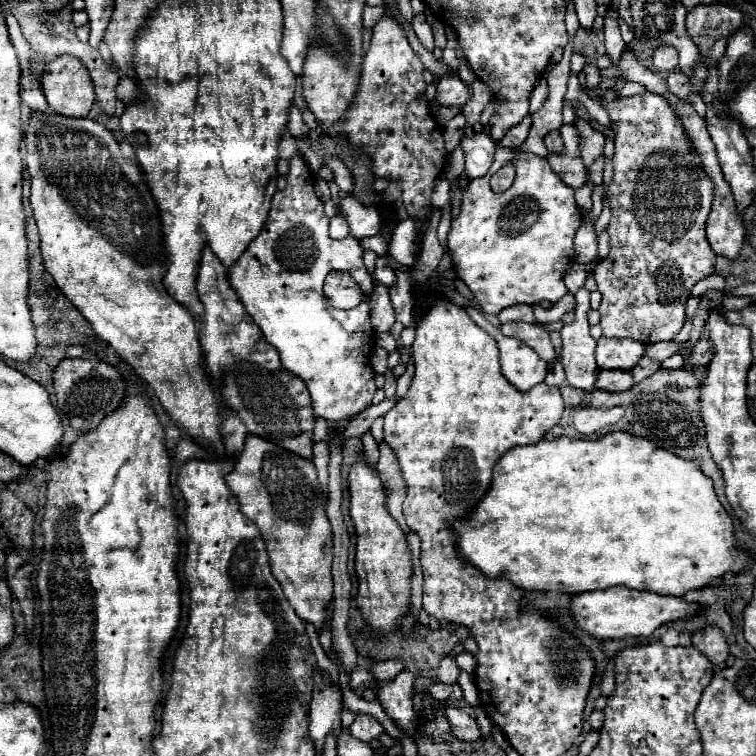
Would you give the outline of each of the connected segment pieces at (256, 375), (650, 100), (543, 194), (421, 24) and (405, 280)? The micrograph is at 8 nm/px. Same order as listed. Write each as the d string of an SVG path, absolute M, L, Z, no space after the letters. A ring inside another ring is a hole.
M204 249L198 263L196 293L204 307L202 317L196 321L198 337L222 401L244 421L248 433L268 439L312 461L312 429L316 415L312 411L314 407L306 383L282 367L272 345L258 341L258 335L262 335L260 329L252 323L252 319L246 319L248 313L228 283L226 267L210 249Z
M648 91L644 95L616 97L614 101L606 101L606 99L598 97L598 101L602 103L602 107L606 109L606 113L608 113L608 117L612 121L610 131L614 133L614 145L616 145L616 151L614 151L614 157L612 157L612 161L614 161L614 179L608 185L608 203L610 203L610 209L612 209L612 219L610 219L610 225L608 225L610 255L606 259L602 259L600 265L594 271L598 291L602 293L602 303L598 307L598 311L600 311L600 323L598 325L602 327L606 337L634 339L634 341L646 343L646 345L648 343L658 343L658 341L670 341L670 339L674 339L674 335L684 325L684 315L686 315L684 311L686 311L686 301L690 297L692 285L714 273L716 255L710 249L710 245L706 241L706 231L704 231L704 225L706 225L706 219L708 219L708 213L710 213L710 207L712 207L712 199L714 199L714 185L712 185L712 179L708 177L708 173L704 171L700 157L696 155L696 151L692 151L692 143L688 141L690 137L688 137L688 133L686 133L686 129L682 125L682 119L676 115L674 107L668 103L668 99L664 95Z
M496 147L496 155L492 161L492 167L484 177L470 179L468 189L462 197L460 215L452 223L452 229L448 233L448 245L454 267L458 271L458 277L466 283L466 287L474 295L474 303L490 315L498 315L500 309L516 305L516 303L538 303L538 301L552 301L556 303L562 299L568 289L562 281L564 271L572 265L574 259L574 235L582 223L578 205L574 201L574 189L568 187L560 175L552 171L548 161L540 155L528 155L528 159L522 161L522 155L516 155L512 149L500 149ZM514 159L516 163L516 179L512 187L504 193L494 193L490 189L490 177L506 163Z
M424 13L414 15L412 27L414 27L414 31L416 31L416 35L418 35L420 43L422 43L426 49L430 49L430 51L432 51L432 49L434 49L434 35L432 35L432 27L430 27L430 23L426 21Z
M396 271L396 275L398 275L398 283L390 289L396 321L400 321L404 327L410 327L414 319L414 297L412 297L410 275L404 271Z

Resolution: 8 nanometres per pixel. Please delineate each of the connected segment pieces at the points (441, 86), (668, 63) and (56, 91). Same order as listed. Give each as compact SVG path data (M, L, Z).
M458 75L440 77L436 87L438 87L436 89L436 101L442 107L458 107L458 109L462 109L466 105L466 101L470 101L470 97L472 97L470 85L466 85Z
M658 47L654 51L654 69L660 71L660 73L670 73L678 67L678 55L676 55L676 49L674 47Z
M72 55L50 61L42 73L42 91L48 105L64 117L88 117L94 103L94 85L88 69Z

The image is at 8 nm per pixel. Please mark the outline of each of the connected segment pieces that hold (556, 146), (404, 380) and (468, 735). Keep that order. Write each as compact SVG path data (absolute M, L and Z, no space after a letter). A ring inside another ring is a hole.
M550 131L550 133L544 137L544 145L548 147L548 151L560 153L560 151L562 151L562 139L560 139L560 133L558 133L558 131Z
M410 357L408 365L406 365L406 371L398 377L398 395L400 395L400 397L406 395L406 391L408 391L408 387L410 387L410 381L412 381L412 357Z
M446 707L446 715L448 715L448 721L452 725L452 733L462 739L462 741L480 741L482 735L480 735L480 727L478 723L466 715L462 709L454 709L454 707Z

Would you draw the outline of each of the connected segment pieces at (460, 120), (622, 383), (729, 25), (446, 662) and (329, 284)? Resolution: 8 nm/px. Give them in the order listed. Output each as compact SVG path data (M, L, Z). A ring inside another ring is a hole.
M458 113L456 117L452 117L446 125L444 125L444 141L446 141L446 149L454 151L454 147L462 141L464 137L464 127L466 127L466 117L462 113Z
M602 369L596 381L596 387L604 391L626 391L632 385L634 385L634 377L630 371L624 369Z
M722 3L696 7L686 15L686 29L698 47L702 57L718 61L724 51L728 37L742 25L742 13Z
M444 657L440 661L440 669L438 669L438 677L442 683L458 683L460 677L460 667L456 665L456 661L452 657Z
M344 271L328 273L324 281L324 295L336 309L352 309L362 299L360 287L356 287L356 281Z

